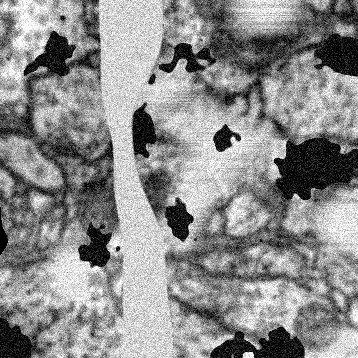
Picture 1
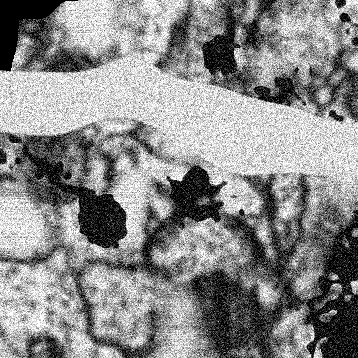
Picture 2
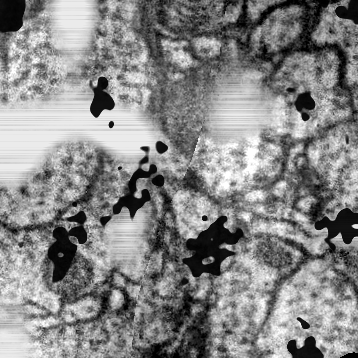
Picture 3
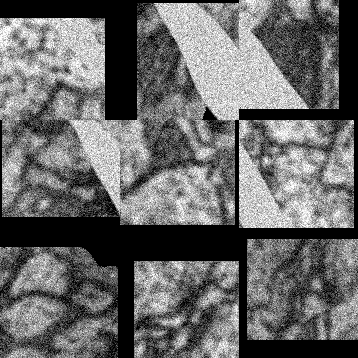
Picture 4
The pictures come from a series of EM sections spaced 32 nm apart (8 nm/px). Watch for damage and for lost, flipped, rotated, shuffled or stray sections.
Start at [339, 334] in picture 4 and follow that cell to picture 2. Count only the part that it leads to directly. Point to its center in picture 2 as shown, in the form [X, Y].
[241, 200]

